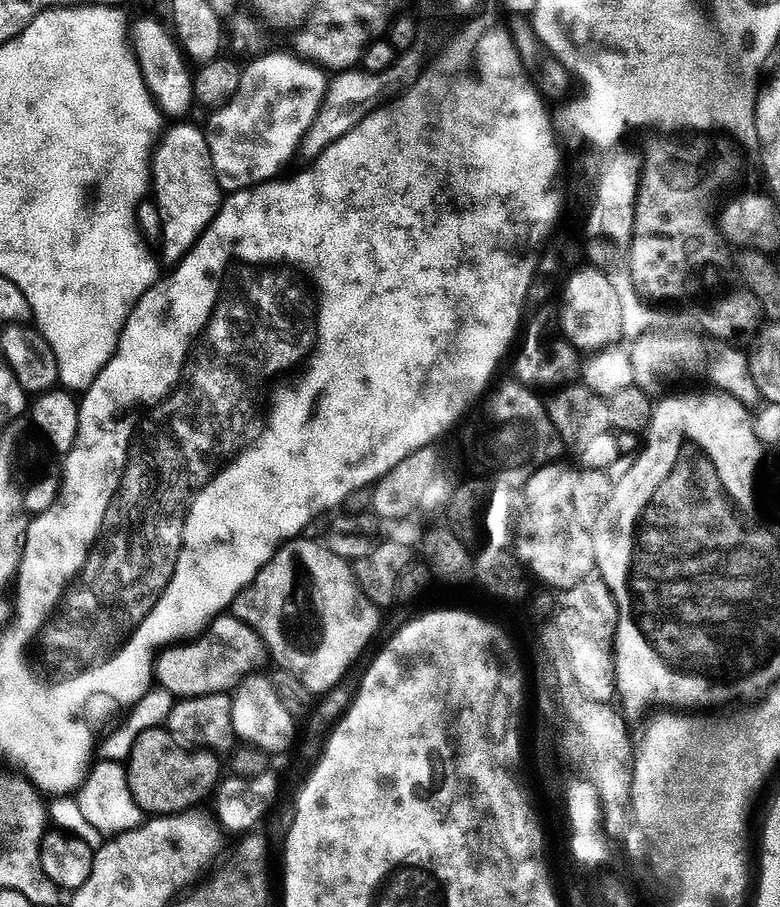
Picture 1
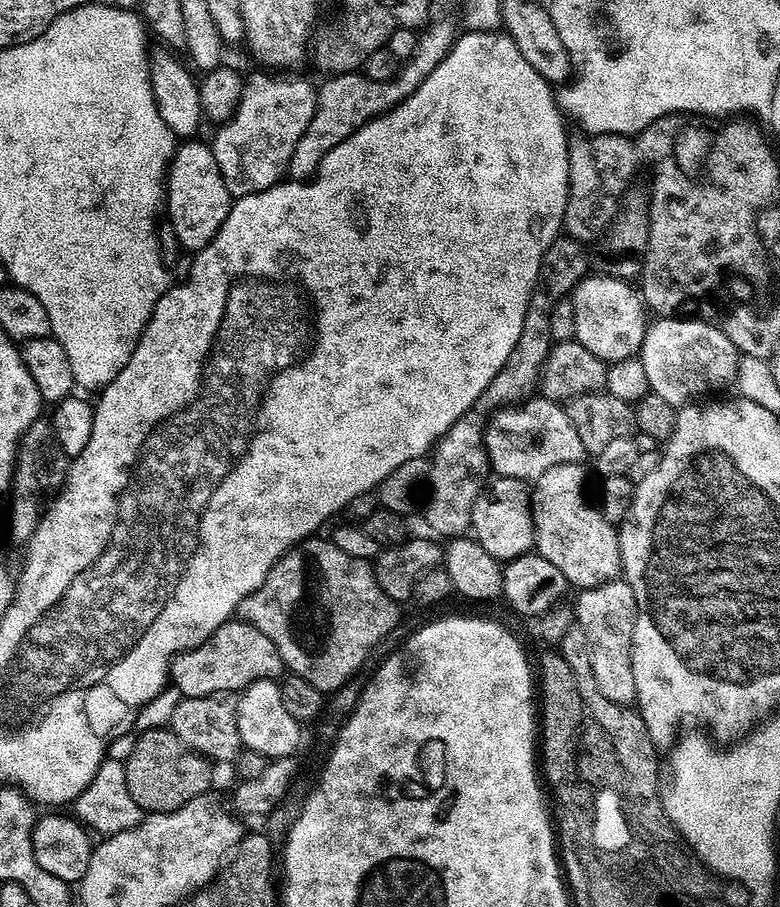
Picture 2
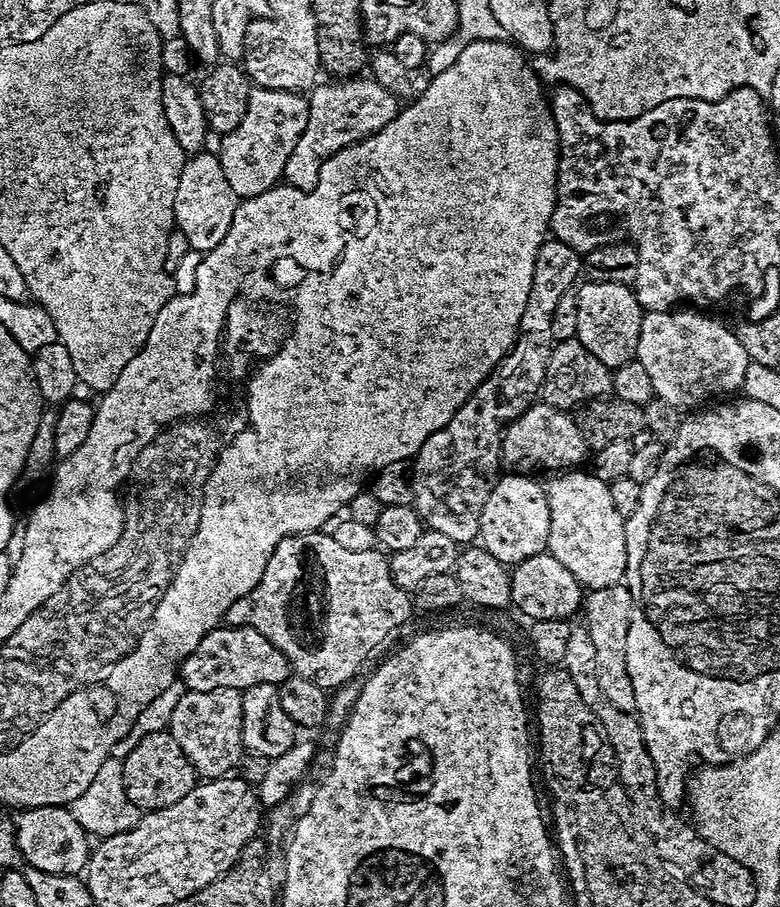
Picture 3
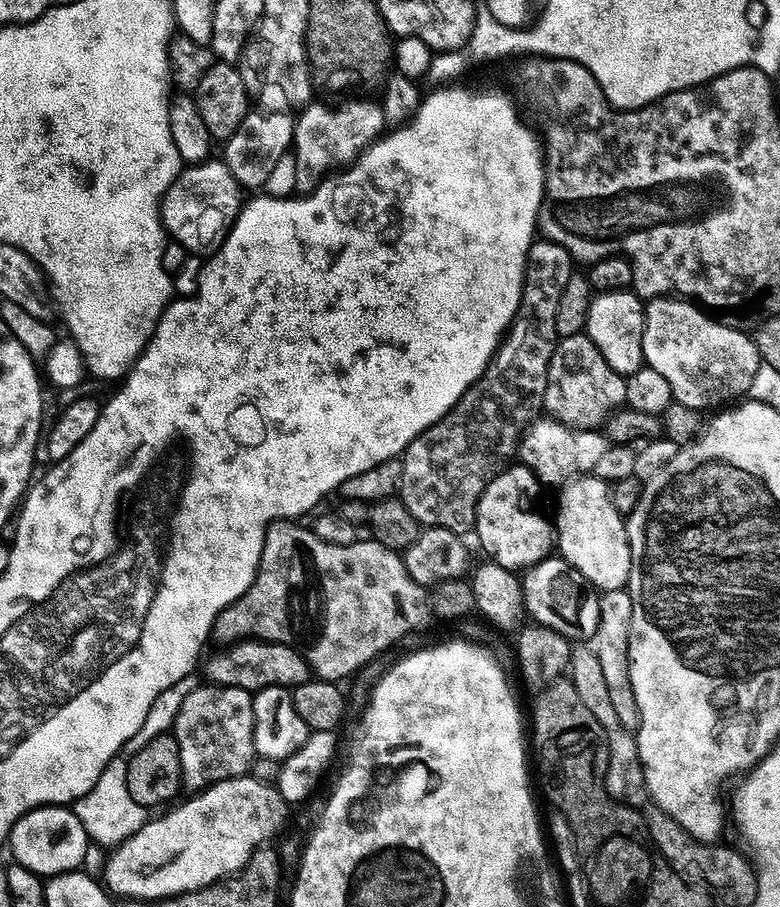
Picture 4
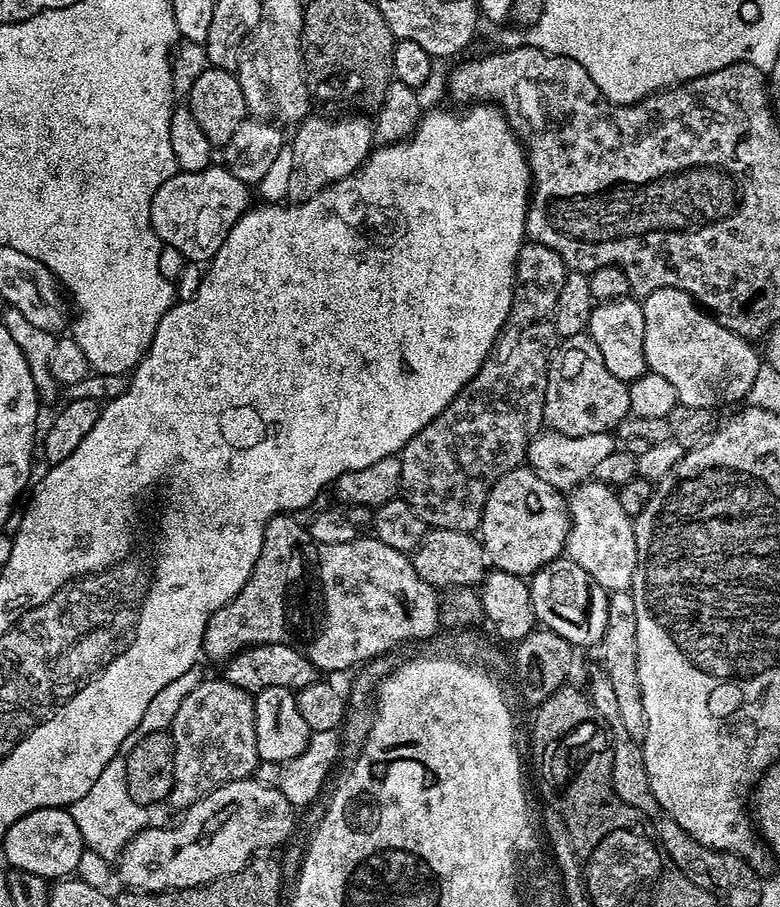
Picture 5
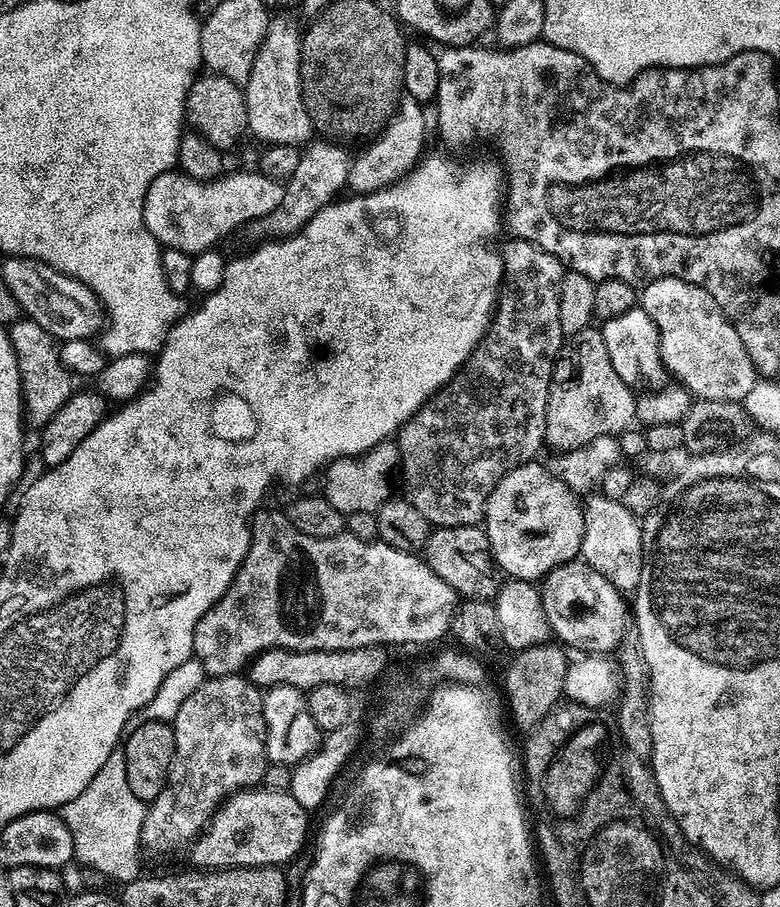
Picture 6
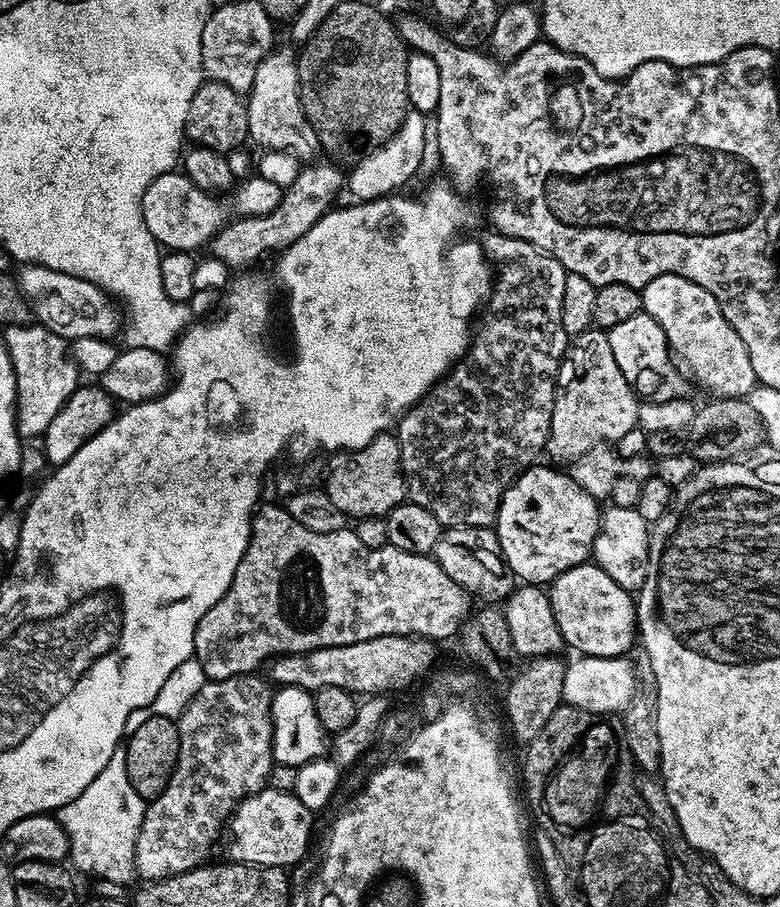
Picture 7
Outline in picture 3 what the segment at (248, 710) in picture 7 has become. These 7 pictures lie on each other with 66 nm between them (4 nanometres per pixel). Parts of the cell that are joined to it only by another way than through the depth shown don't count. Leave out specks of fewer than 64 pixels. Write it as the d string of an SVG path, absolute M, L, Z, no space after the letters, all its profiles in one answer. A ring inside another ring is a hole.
M219 688L190 692L179 699L170 714L167 731L182 746L182 754L194 766L197 777L218 780L237 767L246 749L242 738L242 692L239 688Z

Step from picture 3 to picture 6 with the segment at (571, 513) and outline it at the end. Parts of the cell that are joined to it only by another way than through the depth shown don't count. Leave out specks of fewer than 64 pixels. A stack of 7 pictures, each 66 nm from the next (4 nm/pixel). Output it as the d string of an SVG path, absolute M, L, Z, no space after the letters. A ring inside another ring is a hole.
M603 494L589 495L583 505L584 533L580 556L584 563L594 566L594 570L598 570L598 574L607 578L621 593L635 593L644 565L641 521L630 514L630 510L626 510L624 503L611 500Z

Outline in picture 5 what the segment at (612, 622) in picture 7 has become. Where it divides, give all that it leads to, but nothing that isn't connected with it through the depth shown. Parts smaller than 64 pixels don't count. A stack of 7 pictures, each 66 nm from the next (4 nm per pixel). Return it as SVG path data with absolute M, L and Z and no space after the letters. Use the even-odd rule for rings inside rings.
M567 558L550 561L545 568L532 573L528 589L536 619L545 629L561 635L580 650L601 643L608 629L610 593L598 586L598 582L594 582L578 562Z

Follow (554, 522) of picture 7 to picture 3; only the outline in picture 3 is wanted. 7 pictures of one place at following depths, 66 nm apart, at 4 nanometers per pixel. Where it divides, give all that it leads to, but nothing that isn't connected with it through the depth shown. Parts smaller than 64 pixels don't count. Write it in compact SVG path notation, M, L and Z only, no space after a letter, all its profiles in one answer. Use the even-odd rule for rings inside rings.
M504 475L489 487L484 497L484 504L480 508L478 540L487 552L494 554L494 558L506 566L515 566L547 549L550 528L548 493L543 483L531 480L534 479L531 475Z

